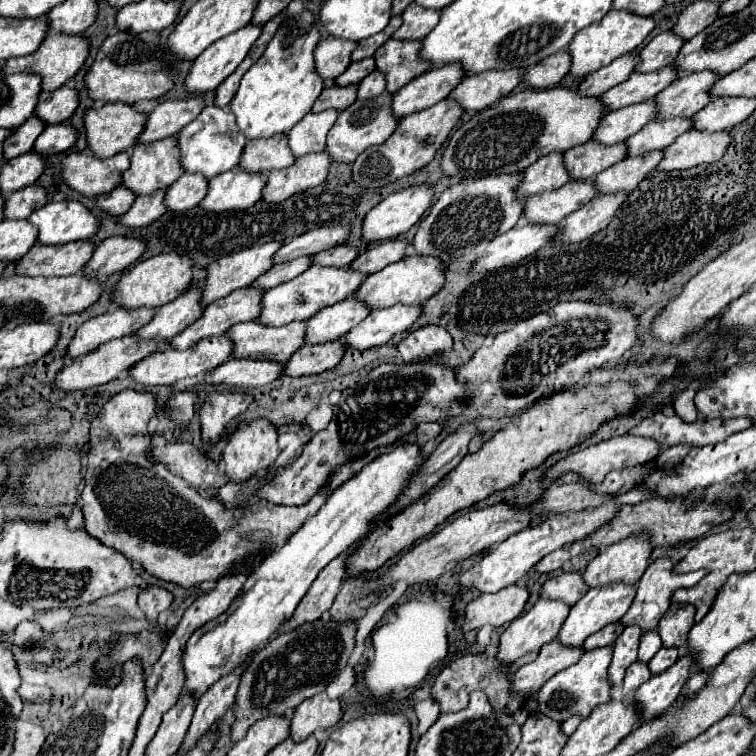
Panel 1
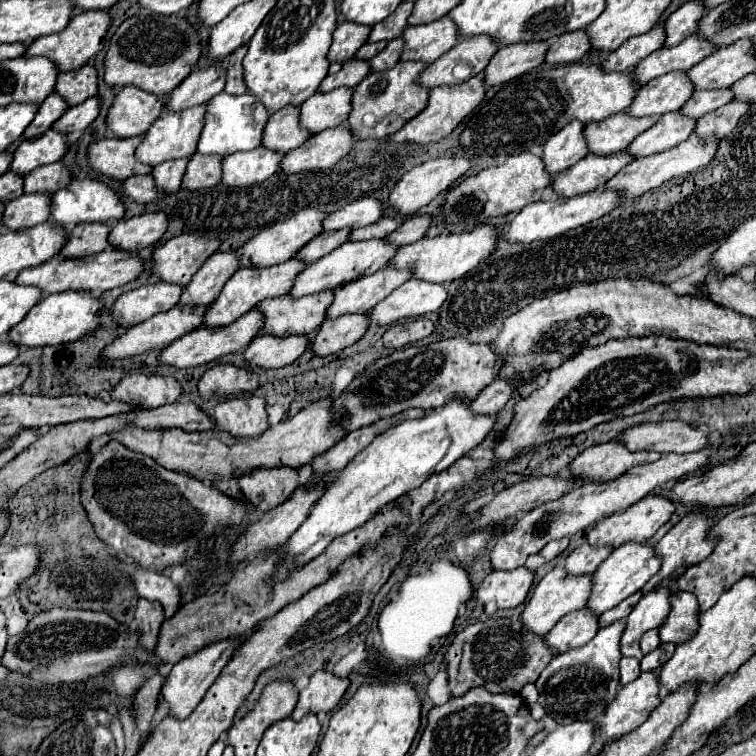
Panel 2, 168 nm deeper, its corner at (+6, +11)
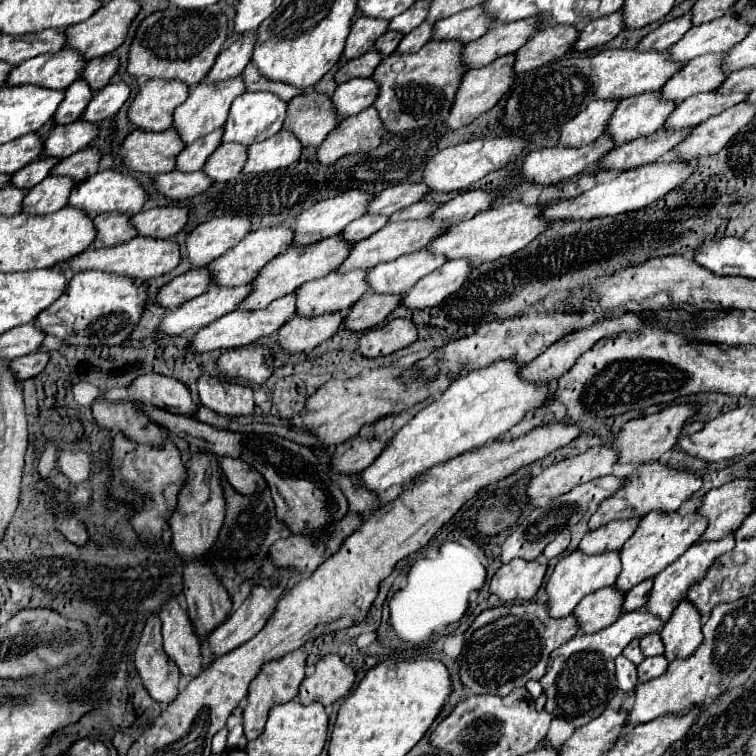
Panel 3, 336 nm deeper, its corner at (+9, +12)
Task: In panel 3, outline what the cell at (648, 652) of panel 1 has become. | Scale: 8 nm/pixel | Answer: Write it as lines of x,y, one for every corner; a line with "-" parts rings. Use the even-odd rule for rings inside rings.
651,632
647,636
641,638
641,652
645,656
657,656
657,654
663,654
663,642
659,638
657,632

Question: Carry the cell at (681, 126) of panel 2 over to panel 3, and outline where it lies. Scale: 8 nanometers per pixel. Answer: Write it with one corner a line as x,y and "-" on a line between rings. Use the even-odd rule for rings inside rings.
715,92
701,94
701,96
691,96
689,100
683,100
675,106
675,110
669,114
669,118
663,124
663,130
687,130
693,128
701,122
705,122
711,116
717,116
725,108
743,102
747,94
737,94
737,96
715,96

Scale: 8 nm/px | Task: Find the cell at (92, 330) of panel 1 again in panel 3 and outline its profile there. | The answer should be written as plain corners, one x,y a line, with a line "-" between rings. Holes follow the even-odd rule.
189,270
177,278
173,278
171,282
163,284
157,290
157,298
155,304
165,308
165,310
173,310
179,308
179,304
183,304
185,300
191,300
195,296
199,296
201,292
205,292
211,284
211,276
205,270

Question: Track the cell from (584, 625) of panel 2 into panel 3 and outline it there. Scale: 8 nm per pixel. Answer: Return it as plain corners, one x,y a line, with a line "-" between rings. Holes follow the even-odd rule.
601,588
585,596
573,610
573,618
579,624
579,634
593,634
617,620
621,614
623,594
615,588

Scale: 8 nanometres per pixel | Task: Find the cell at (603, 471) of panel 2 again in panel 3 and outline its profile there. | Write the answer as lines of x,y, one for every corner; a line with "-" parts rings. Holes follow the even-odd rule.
679,404
679,406
669,406
657,414
647,414
641,416
637,420
629,420
621,432
615,436
615,440
611,442
611,448
617,450
619,454
619,464
651,464
657,462
667,450
671,450
677,442
677,436
683,430
683,424
687,422
687,418
695,412
695,406
689,404

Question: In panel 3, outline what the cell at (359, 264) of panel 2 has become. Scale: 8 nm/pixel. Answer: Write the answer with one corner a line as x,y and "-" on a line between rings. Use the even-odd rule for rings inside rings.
407,220
407,222
393,222
393,224
387,224
383,226
379,232
375,232
373,236
353,244
349,256
343,260
343,264
337,266
337,274
343,272
353,272
353,270
369,270
377,264
383,264
383,262
391,262
391,260
397,260
399,256
405,256
405,254
411,254
415,250
421,250
425,248
425,244
437,236
439,232
443,232
449,224
429,224
429,220

